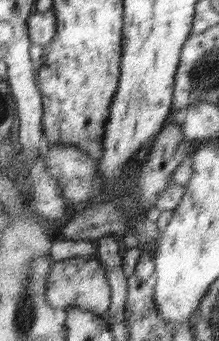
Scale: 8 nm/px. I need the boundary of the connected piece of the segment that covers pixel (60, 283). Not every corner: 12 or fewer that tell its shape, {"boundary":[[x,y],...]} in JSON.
{"boundary":[[73,257],[53,263],[45,300],[98,316],[110,305],[103,264]]}

